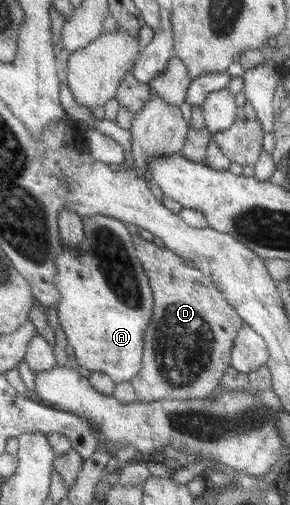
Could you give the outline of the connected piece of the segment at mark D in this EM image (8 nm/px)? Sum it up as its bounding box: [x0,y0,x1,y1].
[131,235,245,403]

